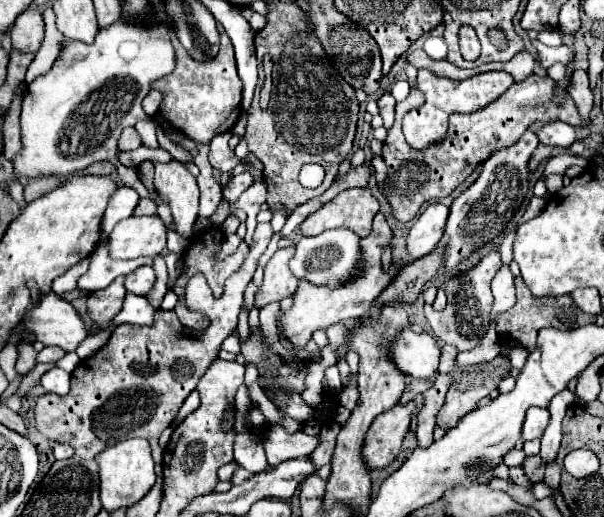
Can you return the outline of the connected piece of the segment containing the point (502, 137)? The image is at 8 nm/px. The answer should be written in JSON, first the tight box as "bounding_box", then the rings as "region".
{"bounding_box":[383,74,583,222],"region":[[[531,74],[523,82],[513,84],[503,96],[499,96],[495,102],[487,104],[485,108],[473,112],[473,114],[451,114],[449,116],[449,136],[441,146],[433,146],[425,152],[415,152],[403,138],[401,134],[401,118],[405,112],[413,110],[415,106],[421,106],[425,102],[425,96],[413,88],[411,94],[403,100],[397,102],[397,116],[393,128],[387,132],[387,140],[383,144],[383,160],[389,166],[389,176],[387,176],[387,196],[389,204],[393,210],[393,216],[399,222],[409,222],[413,220],[421,206],[431,200],[441,200],[447,198],[459,184],[465,182],[465,178],[481,164],[485,162],[493,152],[507,148],[523,136],[523,132],[533,124],[533,122],[551,122],[551,120],[561,120],[567,122],[575,128],[583,125],[583,120],[577,112],[575,102],[565,100],[565,104],[555,106],[551,102],[551,94],[555,92],[555,84],[549,76],[535,76]]]}

